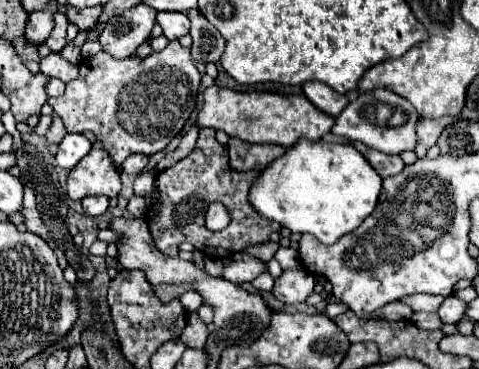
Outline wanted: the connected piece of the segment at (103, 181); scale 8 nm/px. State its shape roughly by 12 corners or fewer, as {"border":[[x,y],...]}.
{"border":[[94,145],[68,175],[68,195],[118,197],[120,173]]}

